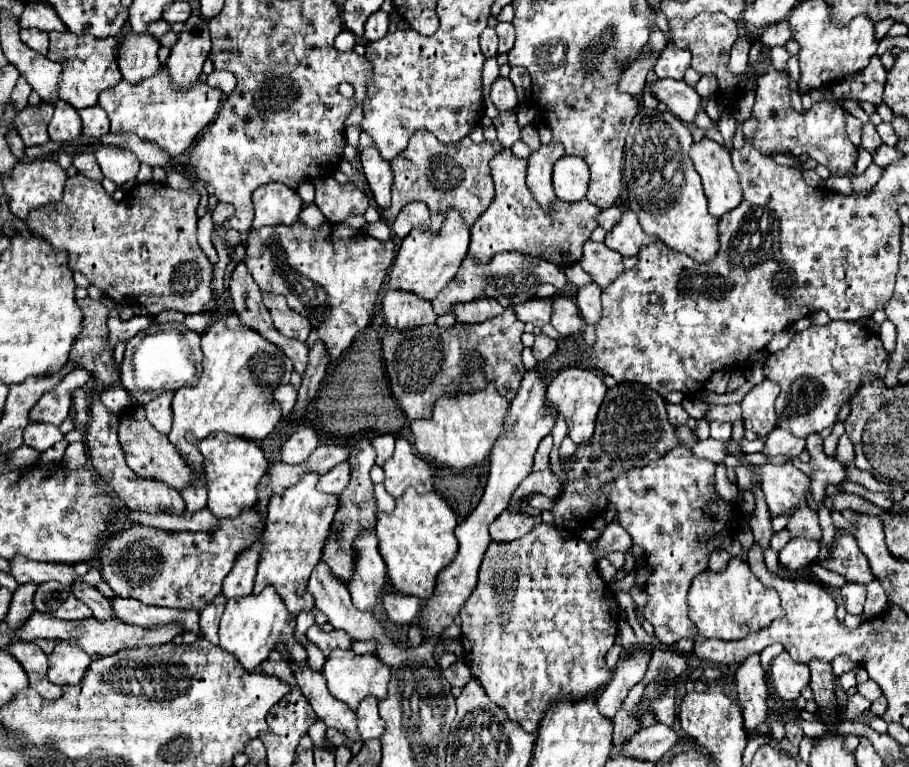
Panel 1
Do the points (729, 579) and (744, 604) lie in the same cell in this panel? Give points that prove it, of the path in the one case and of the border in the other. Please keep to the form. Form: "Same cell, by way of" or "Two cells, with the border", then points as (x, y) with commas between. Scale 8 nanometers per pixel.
Same cell, by way of (736, 591)

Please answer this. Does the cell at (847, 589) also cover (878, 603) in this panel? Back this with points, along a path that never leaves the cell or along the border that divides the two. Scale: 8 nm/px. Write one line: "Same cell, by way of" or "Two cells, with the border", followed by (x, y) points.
Two cells, with the border (863, 614), (864, 604), (867, 596), (866, 584)

